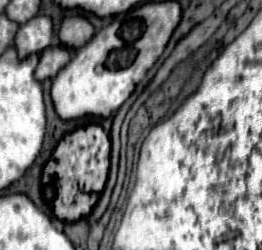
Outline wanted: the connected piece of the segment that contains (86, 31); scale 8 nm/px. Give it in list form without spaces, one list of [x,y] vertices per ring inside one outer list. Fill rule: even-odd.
[[[84,17],[64,19],[60,25],[60,31],[58,31],[60,41],[70,49],[78,49],[78,47],[86,45],[92,35],[94,35],[94,27]]]

